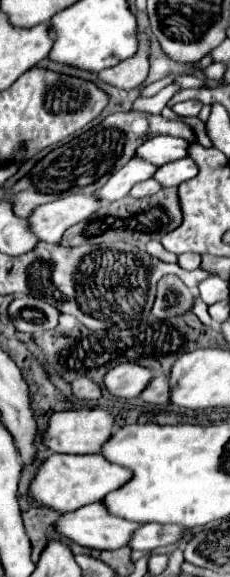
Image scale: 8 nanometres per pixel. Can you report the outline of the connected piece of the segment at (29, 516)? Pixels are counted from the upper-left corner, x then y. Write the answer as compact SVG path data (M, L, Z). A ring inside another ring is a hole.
M29 508L25 512L21 512L23 516L23 524L27 530L27 536L31 540L33 546L33 560L39 560L39 554L43 552L47 538L55 538L55 530L53 524L59 520L59 512L49 510L49 508ZM53 532L53 534L51 534Z

